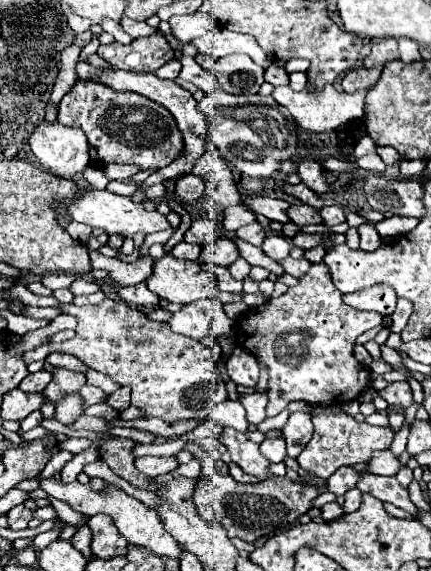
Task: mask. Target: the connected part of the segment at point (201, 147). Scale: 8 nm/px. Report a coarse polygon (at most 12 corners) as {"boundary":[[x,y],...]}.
{"boundary":[[121,69],[89,77],[165,107],[181,129],[185,155],[155,171],[147,185],[179,179],[207,145],[209,125],[197,101],[175,81]]}

